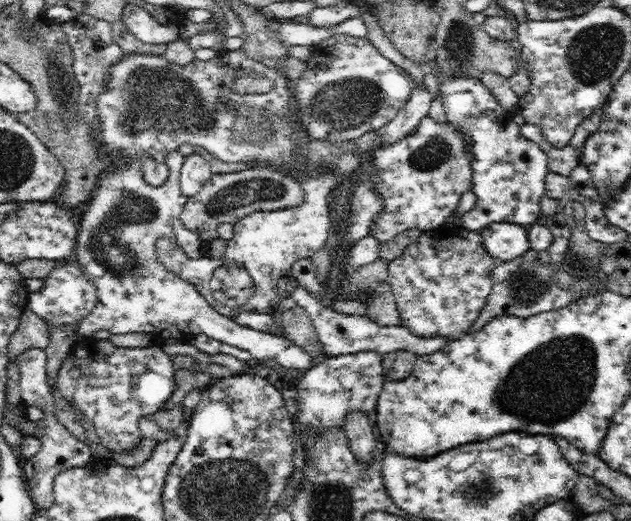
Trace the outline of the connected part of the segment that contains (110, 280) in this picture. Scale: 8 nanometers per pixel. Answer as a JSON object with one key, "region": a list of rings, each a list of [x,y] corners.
{"region":[[[177,150],[166,156],[166,165],[169,169],[169,177],[162,186],[150,186],[142,175],[143,162],[148,155],[140,159],[128,161],[121,172],[116,170],[108,172],[100,180],[97,192],[90,196],[90,208],[86,210],[78,220],[78,236],[76,238],[74,260],[78,262],[83,276],[92,281],[98,289],[98,300],[94,310],[78,322],[78,331],[82,336],[90,336],[98,330],[108,330],[110,334],[128,334],[140,332],[146,334],[166,335],[167,338],[176,338],[180,341],[190,341],[197,334],[205,334],[210,338],[219,340],[226,345],[241,349],[246,352],[252,361],[275,360],[282,368],[310,369],[313,361],[303,348],[296,346],[291,340],[274,332],[269,333],[258,329],[238,324],[232,317],[224,316],[214,310],[194,285],[182,280],[174,272],[168,272],[158,261],[156,255],[156,242],[160,236],[173,238],[176,246],[191,260],[204,256],[202,254],[202,241],[193,230],[188,230],[181,221],[182,211],[185,209],[189,198],[180,189],[179,177],[185,157]]]}

